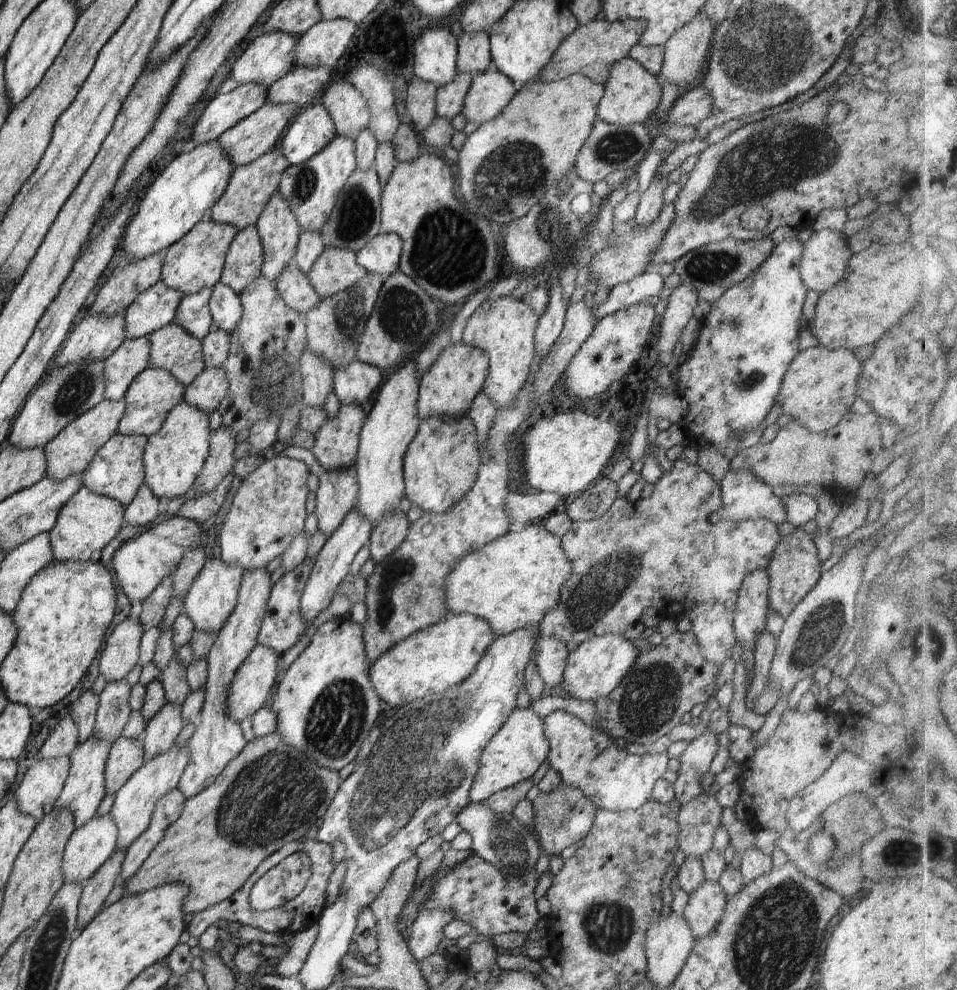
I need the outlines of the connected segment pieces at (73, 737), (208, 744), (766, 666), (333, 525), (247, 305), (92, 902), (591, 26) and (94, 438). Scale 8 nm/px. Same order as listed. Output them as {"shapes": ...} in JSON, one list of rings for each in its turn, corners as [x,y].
{"shapes":[[[[65,716],[56,723],[52,734],[48,735],[44,746],[40,749],[40,758],[51,759],[62,755],[68,755],[78,744],[78,729],[72,717]]],[[[266,568],[243,571],[234,610],[231,610],[230,616],[226,622],[223,622],[207,654],[205,701],[201,718],[196,723],[194,734],[188,742],[190,758],[177,786],[186,799],[192,798],[207,786],[214,784],[216,777],[226,768],[226,765],[246,746],[247,740],[242,734],[241,723],[232,720],[226,712],[227,692],[235,670],[238,670],[257,644],[257,636],[270,593],[271,575]]],[[[762,631],[756,637],[755,649],[753,650],[755,673],[746,691],[746,704],[750,710],[753,700],[763,691],[763,688],[769,682],[769,670],[771,669],[776,645],[777,637],[768,631]]],[[[299,442],[281,449],[281,452],[293,459],[304,461],[309,468],[309,472],[318,477],[318,489],[315,491],[315,513],[318,518],[317,526],[319,528],[318,530],[329,537],[333,533],[333,530],[337,529],[338,525],[341,525],[341,520],[345,519],[345,514],[348,514],[350,509],[356,508],[356,504],[359,501],[359,484],[355,465],[346,467],[345,469],[326,470],[323,466],[320,466],[313,452],[309,449],[305,449]]],[[[260,275],[239,292],[239,297],[243,313],[235,329],[229,334],[230,350],[223,364],[229,391],[217,408],[222,416],[222,426],[230,429],[235,436],[241,430],[254,426],[257,420],[280,415],[296,397],[302,396],[299,356],[306,350],[307,344],[304,317],[282,300],[273,282]]],[[[116,849],[108,860],[94,872],[83,884],[83,891],[77,908],[78,934],[100,912],[108,894],[116,886],[115,882],[121,873],[125,852]]],[[[594,19],[585,25],[579,24],[576,30],[558,45],[550,60],[542,67],[540,81],[551,83],[580,73],[592,82],[603,85],[609,75],[609,66],[628,57],[629,50],[639,42],[645,30],[646,21],[642,19],[624,19],[618,22]]],[[[102,400],[84,414],[78,415],[70,424],[64,427],[43,449],[46,457],[45,476],[60,482],[74,475],[81,475],[90,464],[93,456],[108,442],[108,439],[117,432],[117,428],[125,413],[126,405],[122,401]]]]}

